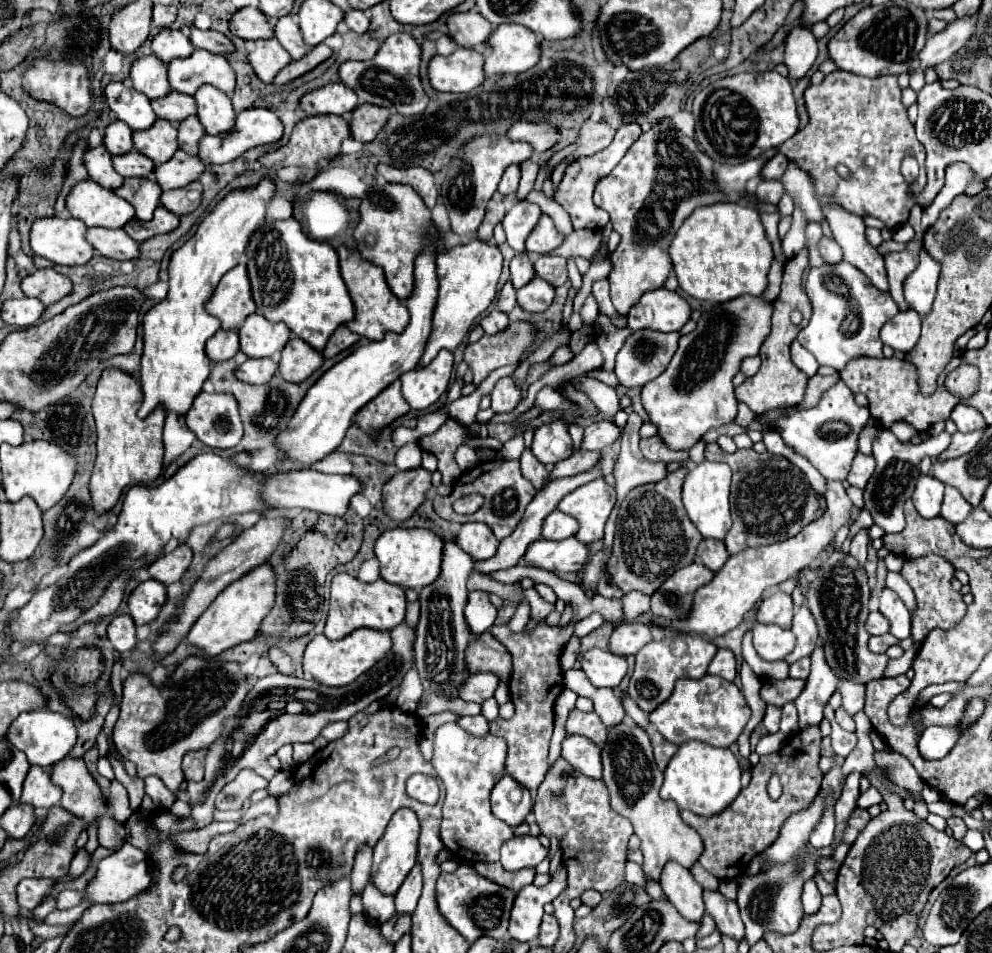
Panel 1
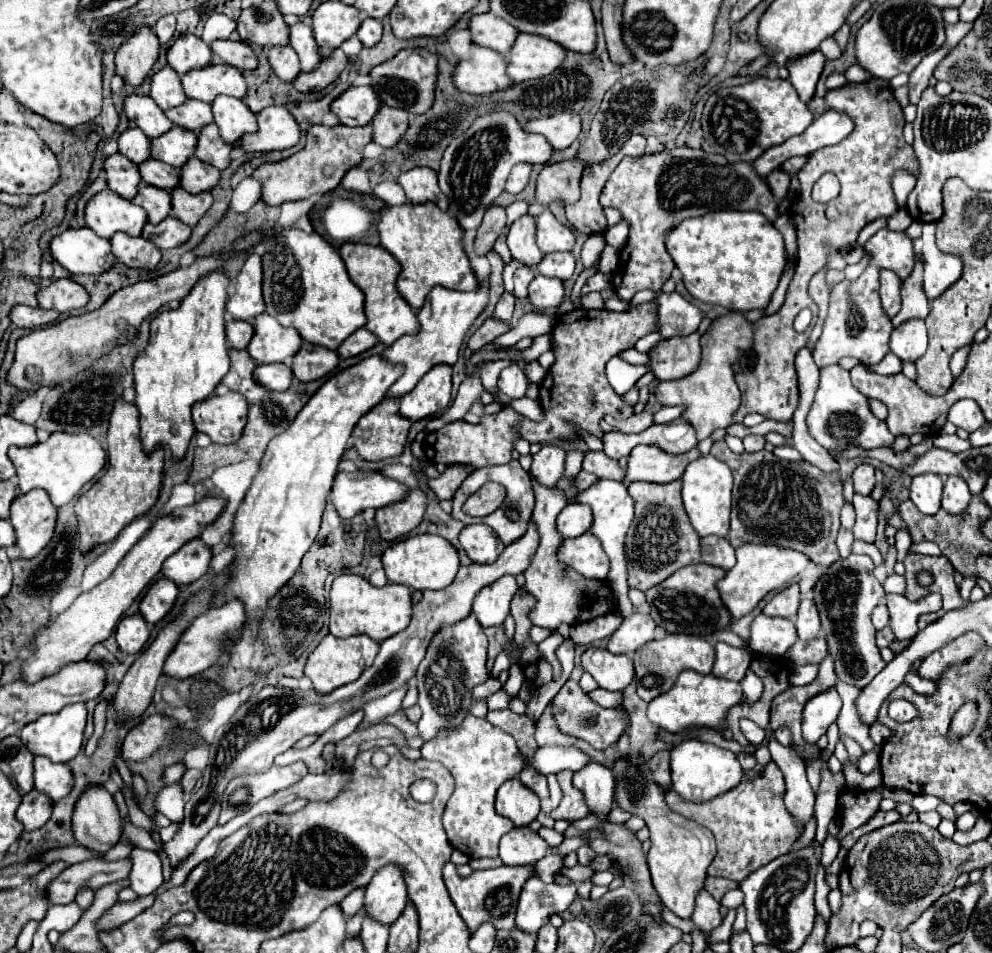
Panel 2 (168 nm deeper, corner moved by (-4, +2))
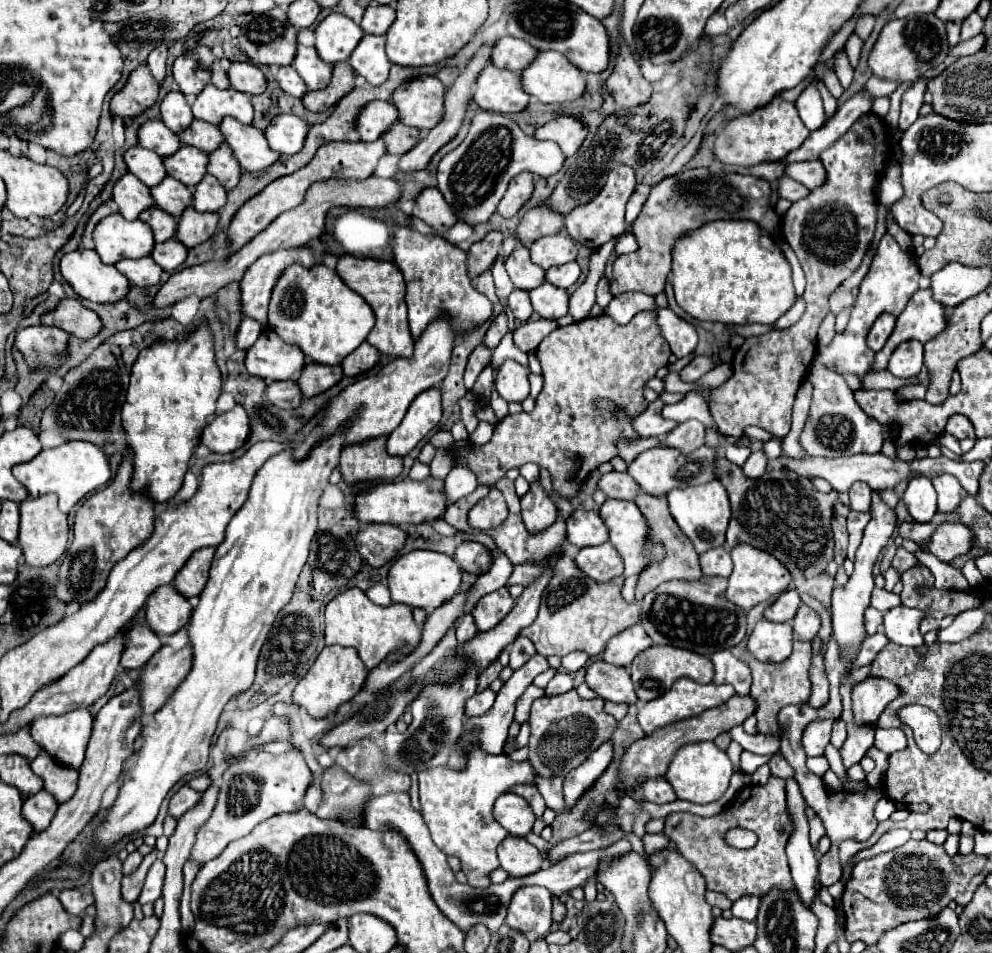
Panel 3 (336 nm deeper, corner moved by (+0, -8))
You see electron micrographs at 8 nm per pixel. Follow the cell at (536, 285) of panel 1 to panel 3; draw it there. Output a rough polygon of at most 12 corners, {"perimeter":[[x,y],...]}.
{"perimeter":[[544,282],[530,290],[534,312],[558,320],[568,312],[564,288]]}

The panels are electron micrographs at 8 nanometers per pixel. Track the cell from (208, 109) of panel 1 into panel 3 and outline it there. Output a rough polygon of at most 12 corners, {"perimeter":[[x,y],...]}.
{"perimeter":[[236,118],[218,128],[240,168],[260,172],[280,156],[264,132]]}

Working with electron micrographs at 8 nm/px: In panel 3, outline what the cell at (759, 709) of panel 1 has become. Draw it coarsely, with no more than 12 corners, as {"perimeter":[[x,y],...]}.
{"perimeter":[[810,642],[778,664],[742,654],[752,670],[758,734],[778,734],[778,712],[810,698]]}

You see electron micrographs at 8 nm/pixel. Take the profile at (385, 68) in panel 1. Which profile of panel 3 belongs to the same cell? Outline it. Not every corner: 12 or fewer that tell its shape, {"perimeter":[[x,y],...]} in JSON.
{"perimeter":[[436,76],[408,80],[392,94],[400,122],[430,130],[444,114]]}

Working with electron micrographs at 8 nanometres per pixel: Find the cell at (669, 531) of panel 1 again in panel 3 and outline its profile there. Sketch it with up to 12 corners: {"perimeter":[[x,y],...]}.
{"perimeter":[[640,492],[648,542],[662,562],[638,574],[636,600],[668,580],[698,580],[698,552],[678,530],[666,496]]}

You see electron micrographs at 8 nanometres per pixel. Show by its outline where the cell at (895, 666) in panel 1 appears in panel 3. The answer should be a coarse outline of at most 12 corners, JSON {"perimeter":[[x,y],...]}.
{"perimeter":[[840,686],[848,736],[840,748],[846,768],[858,764],[874,742],[870,726],[854,726],[850,686]]}

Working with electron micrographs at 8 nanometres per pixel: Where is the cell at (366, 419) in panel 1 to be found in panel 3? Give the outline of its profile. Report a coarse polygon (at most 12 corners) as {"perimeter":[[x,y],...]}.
{"perimeter":[[388,436],[346,444],[348,484],[396,478],[402,458],[386,452]]}

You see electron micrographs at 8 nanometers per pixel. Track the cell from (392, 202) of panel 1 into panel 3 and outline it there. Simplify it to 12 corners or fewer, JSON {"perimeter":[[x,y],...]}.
{"perimeter":[[394,230],[414,338],[450,312],[458,334],[492,316],[466,252]]}

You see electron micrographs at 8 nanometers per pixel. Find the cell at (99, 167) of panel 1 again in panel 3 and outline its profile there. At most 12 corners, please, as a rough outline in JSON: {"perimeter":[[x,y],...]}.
{"perimeter":[[126,172],[112,190],[126,220],[138,214],[154,200],[150,188],[134,174]]}

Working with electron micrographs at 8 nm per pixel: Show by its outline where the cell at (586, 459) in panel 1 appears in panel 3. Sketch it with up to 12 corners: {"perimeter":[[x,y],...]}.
{"perimeter":[[606,472],[598,488],[608,498],[634,500],[640,486],[626,472]]}

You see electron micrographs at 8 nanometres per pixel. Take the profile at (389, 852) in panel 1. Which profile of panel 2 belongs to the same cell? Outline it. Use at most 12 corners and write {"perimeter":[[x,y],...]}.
{"perimeter":[[380,868],[366,888],[364,912],[392,926],[406,908],[396,868]]}

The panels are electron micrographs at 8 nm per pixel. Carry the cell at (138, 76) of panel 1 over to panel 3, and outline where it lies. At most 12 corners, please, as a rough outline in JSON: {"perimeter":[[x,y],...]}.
{"perimeter":[[168,92],[160,118],[180,132],[194,120],[182,92]]}

